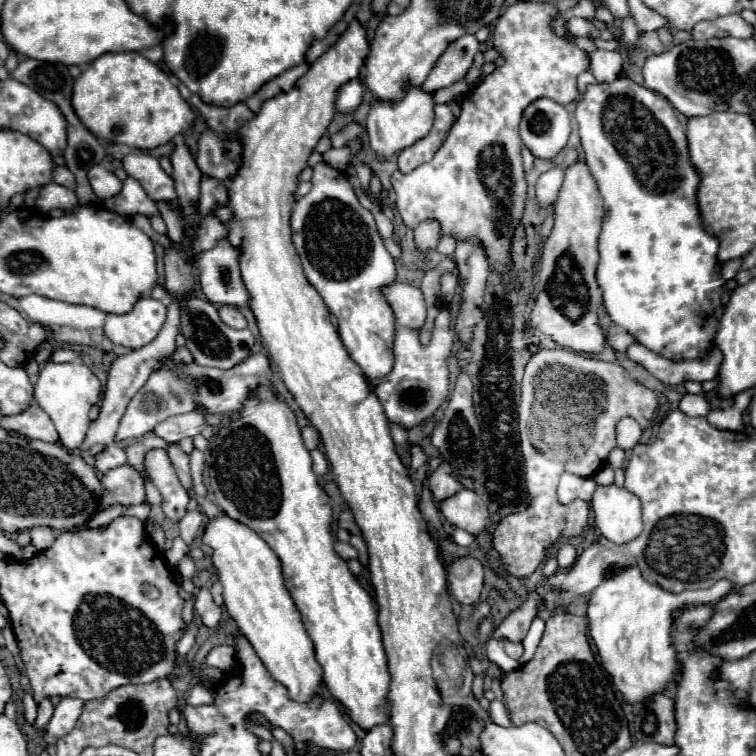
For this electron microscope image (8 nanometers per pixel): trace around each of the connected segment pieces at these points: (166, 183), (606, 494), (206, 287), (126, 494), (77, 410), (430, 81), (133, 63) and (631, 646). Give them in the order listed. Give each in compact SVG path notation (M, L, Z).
M129 153L123 157L125 171L135 177L145 193L153 201L169 201L177 209L177 195L175 195L175 183L173 179L161 169L159 159L147 153Z
M597 485L593 493L595 525L613 543L627 543L643 531L641 499L625 487Z
M227 239L201 253L193 263L199 269L203 293L211 303L249 307L249 293L239 273L239 251Z
M129 465L107 471L101 477L101 485L105 487L105 491L101 493L99 509L107 509L113 505L129 507L145 501L143 477Z
M47 361L47 365L39 373L39 381L35 383L35 401L51 417L51 421L59 431L61 445L65 445L69 451L81 447L85 433L89 429L89 409L99 403L99 395L101 395L101 381L83 363Z
M463 35L457 43L451 43L445 49L445 55L437 61L435 69L429 73L427 81L421 85L425 91L437 91L449 87L451 83L465 77L473 65L473 57L479 51L479 41L475 35Z
M105 53L95 59L87 71L75 79L73 107L83 125L97 137L139 149L155 149L169 143L175 135L185 135L195 125L195 113L191 105L181 97L179 89L171 83L169 75L155 63L139 53Z
M637 563L607 571L605 579L591 593L587 619L589 633L597 645L601 665L613 677L613 683L619 689L619 693L629 703L637 703L653 693L663 691L663 687L675 677L675 649L671 645L671 611L677 607L685 607L685 603L717 603L733 589L735 587L733 583L729 583L729 579L721 579L709 589L683 591L681 595L673 595L649 583L643 577L641 567Z

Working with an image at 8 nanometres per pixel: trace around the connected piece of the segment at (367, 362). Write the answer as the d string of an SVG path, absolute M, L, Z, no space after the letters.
M317 163L311 177L313 189L301 197L291 215L291 229L293 229L293 243L303 263L305 277L309 283L319 291L325 299L329 311L337 317L339 337L347 347L351 359L363 369L369 379L385 377L393 369L393 335L395 335L395 319L393 309L389 307L387 299L381 295L381 287L387 287L395 281L397 269L395 261L385 249L381 235L375 225L375 217L369 209L365 209L353 187L347 181L347 175L327 163Z

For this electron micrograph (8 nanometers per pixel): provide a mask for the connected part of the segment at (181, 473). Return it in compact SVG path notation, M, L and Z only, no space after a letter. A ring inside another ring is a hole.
M169 445L167 453L169 453L169 457L175 465L175 471L177 471L181 485L189 491L193 487L193 479L191 479L191 473L189 473L189 455L185 455L177 445Z

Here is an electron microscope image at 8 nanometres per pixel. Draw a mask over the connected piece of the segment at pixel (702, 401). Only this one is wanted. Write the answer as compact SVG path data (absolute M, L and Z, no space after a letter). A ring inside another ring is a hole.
M683 395L683 399L679 401L679 411L685 415L701 415L705 417L711 411L711 405L707 403L707 399L703 395Z

